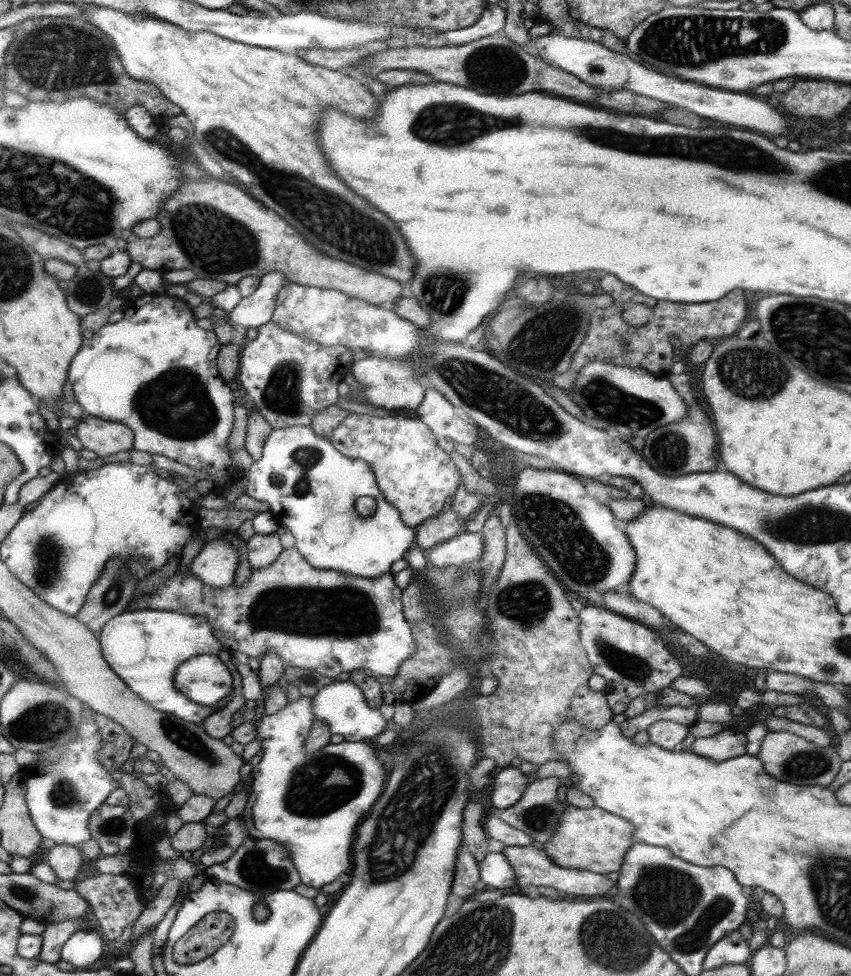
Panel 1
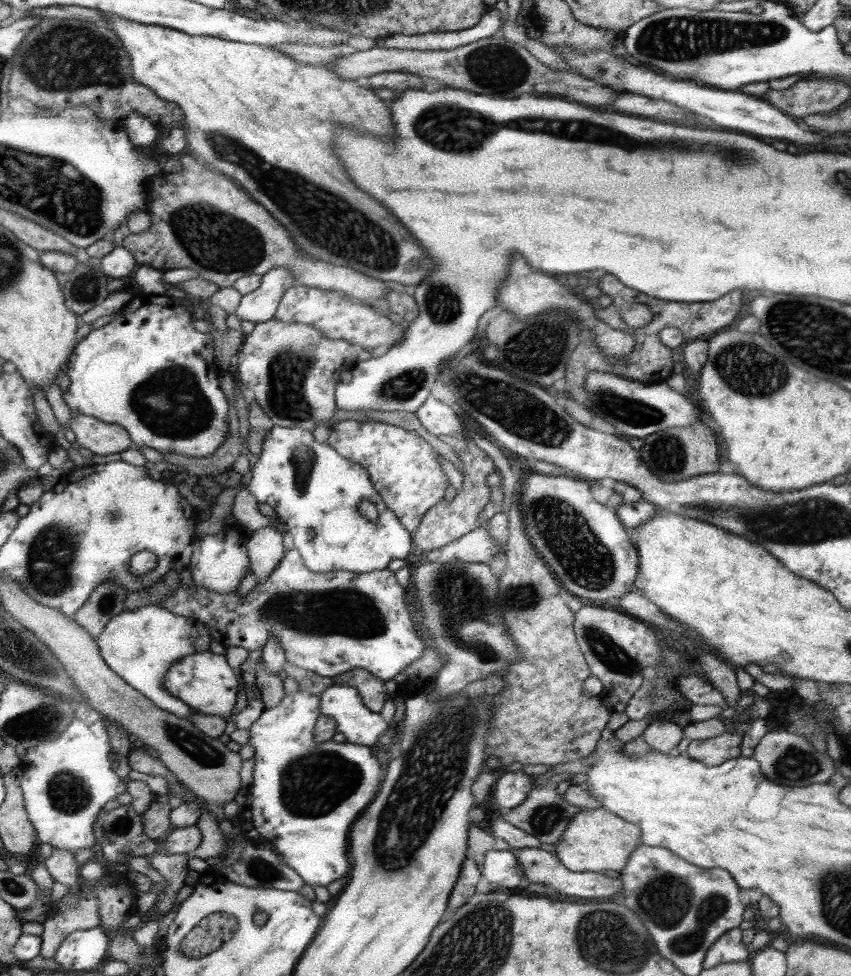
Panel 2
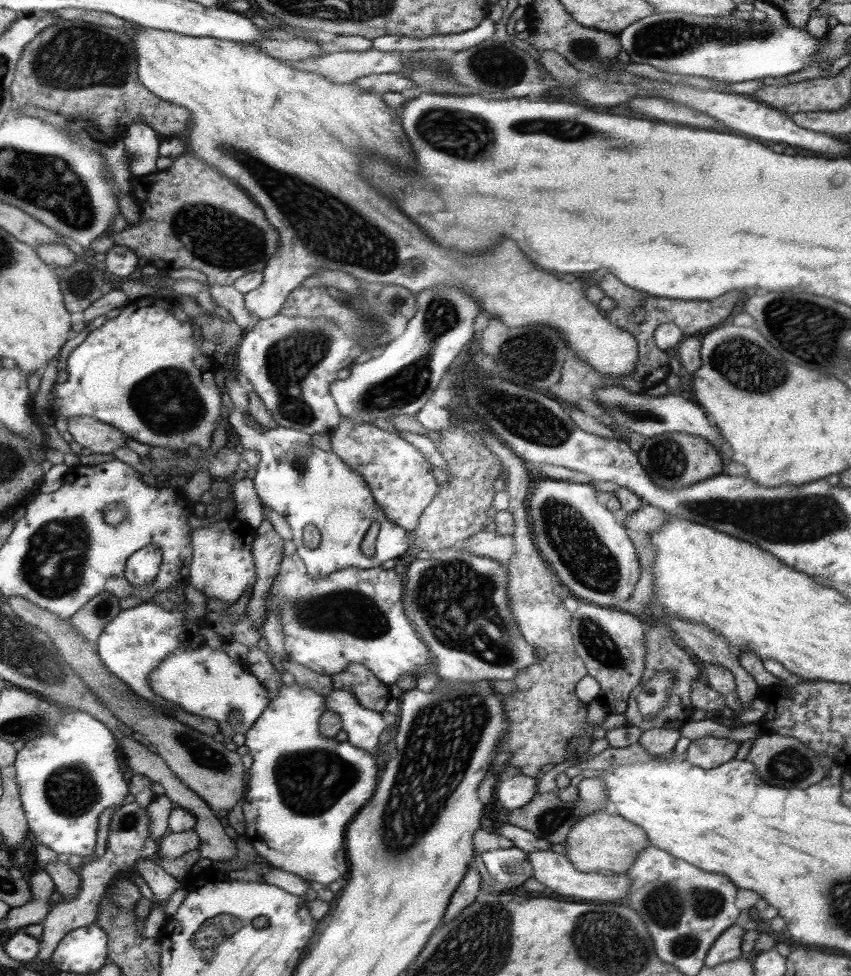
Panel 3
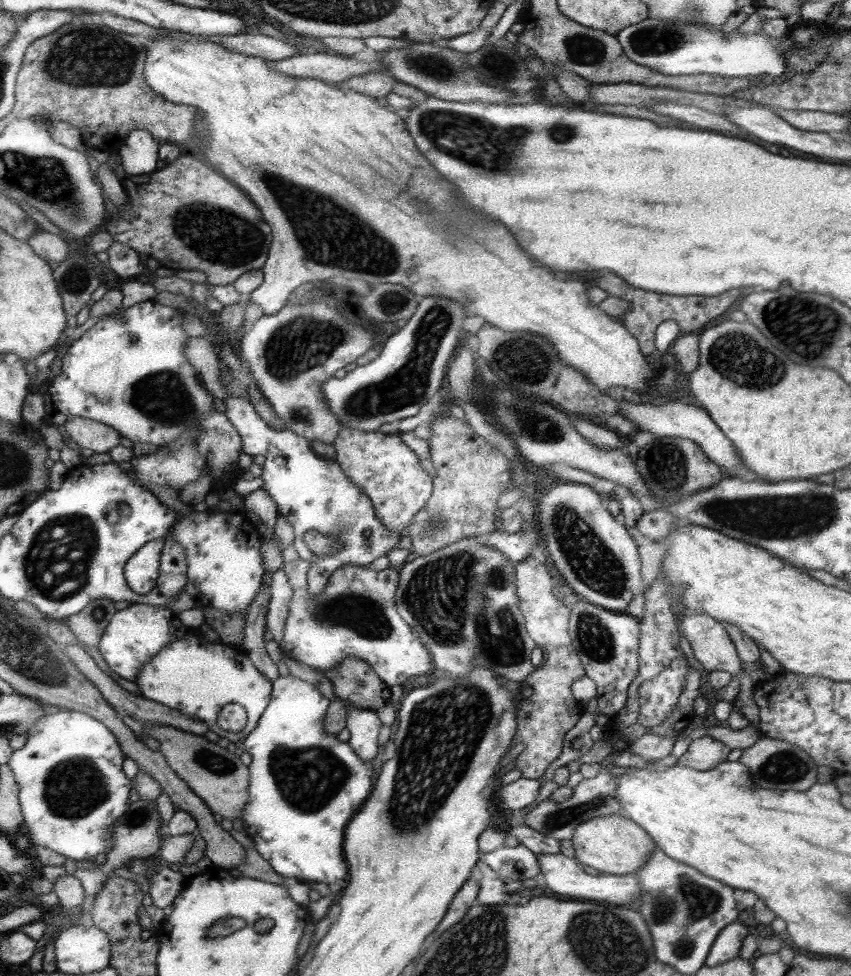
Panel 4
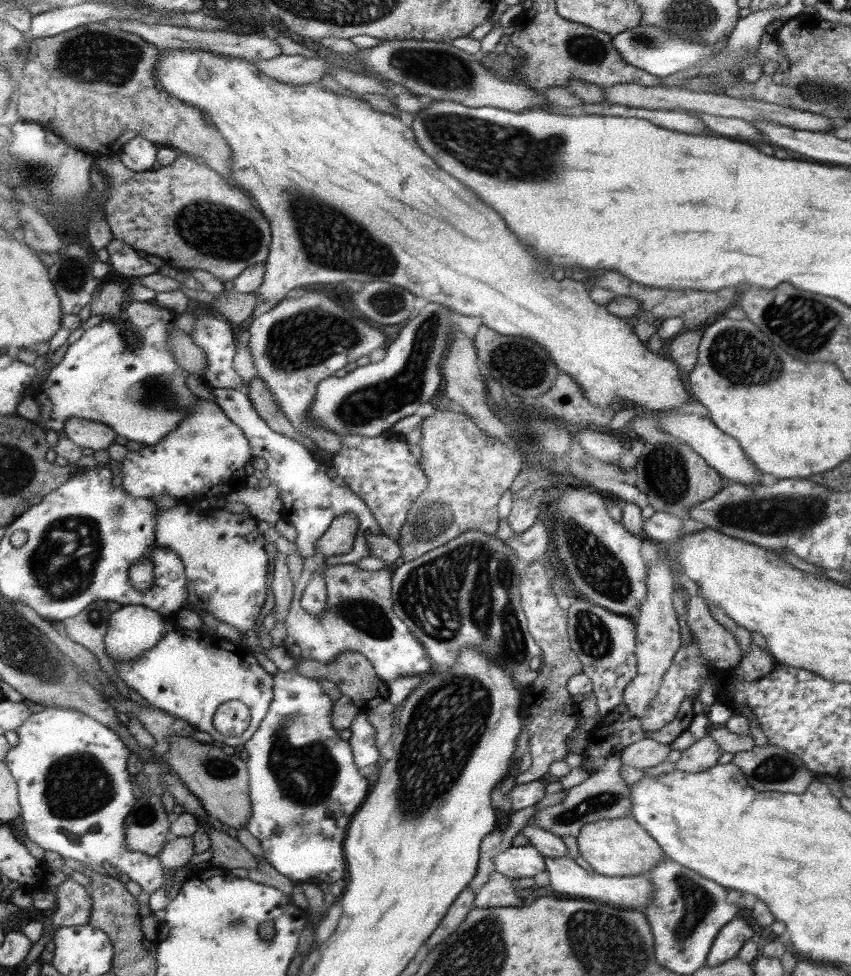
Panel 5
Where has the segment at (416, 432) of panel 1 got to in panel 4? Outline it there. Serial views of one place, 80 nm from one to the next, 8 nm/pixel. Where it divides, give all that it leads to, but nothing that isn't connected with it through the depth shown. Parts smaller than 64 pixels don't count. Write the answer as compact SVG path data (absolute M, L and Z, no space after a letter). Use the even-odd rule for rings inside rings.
M344 426L340 428L332 446L340 469L368 495L376 518L388 531L404 532L433 491L433 477L421 468L416 453L402 442L398 434L360 431Z

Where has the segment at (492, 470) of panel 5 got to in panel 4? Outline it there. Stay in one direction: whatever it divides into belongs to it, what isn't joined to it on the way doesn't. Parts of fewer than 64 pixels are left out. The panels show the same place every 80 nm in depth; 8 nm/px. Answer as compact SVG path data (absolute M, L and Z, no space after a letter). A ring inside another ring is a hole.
M454 416L436 418L430 430L432 436L427 441L430 447L430 462L436 471L436 476L433 477L433 491L430 498L415 514L413 521L404 531L412 542L411 558L421 557L443 549L445 546L456 544L462 538L488 537L493 531L496 531L494 520L498 518L494 516L494 512L498 509L498 498L502 492L511 488L513 482L512 472L510 472L510 466L504 454L500 454L501 452L496 447L475 434L472 428L464 424L462 420Z

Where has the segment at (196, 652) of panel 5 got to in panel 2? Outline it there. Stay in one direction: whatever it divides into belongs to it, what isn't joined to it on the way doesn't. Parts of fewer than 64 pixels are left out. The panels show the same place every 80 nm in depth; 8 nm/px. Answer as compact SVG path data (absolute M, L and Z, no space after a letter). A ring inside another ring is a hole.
M211 650L191 654L175 660L169 669L166 672L166 678L164 678L163 683L165 684L165 689L174 698L179 698L182 702L191 706L193 712L223 716L225 721L228 722L230 729L249 729L250 725L265 709L265 704L260 697L256 699L251 697L251 692L246 688L245 682L242 682L242 679L236 676L236 672L233 672L232 667L228 665L225 655L215 654ZM240 688L245 690L248 703L240 712L234 713L236 695Z

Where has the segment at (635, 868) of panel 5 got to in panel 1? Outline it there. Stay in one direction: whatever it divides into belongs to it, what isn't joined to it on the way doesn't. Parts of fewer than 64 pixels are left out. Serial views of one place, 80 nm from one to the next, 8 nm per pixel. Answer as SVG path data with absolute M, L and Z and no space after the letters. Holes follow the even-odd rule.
M563 782L556 793L558 800L565 806L551 839L544 843L544 852L558 866L589 870L597 874L608 874L620 870L628 849L633 845L632 835L635 826L617 814L609 813L596 806L576 808L568 804L568 785Z

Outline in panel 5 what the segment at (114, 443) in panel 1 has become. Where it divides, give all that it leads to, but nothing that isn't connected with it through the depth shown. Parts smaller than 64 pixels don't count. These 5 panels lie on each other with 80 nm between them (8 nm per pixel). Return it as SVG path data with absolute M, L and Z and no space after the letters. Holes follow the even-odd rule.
M72 416L64 424L64 434L66 439L74 442L81 448L92 448L92 450L107 449L112 443L115 443L116 433L108 426L100 422L85 420Z

